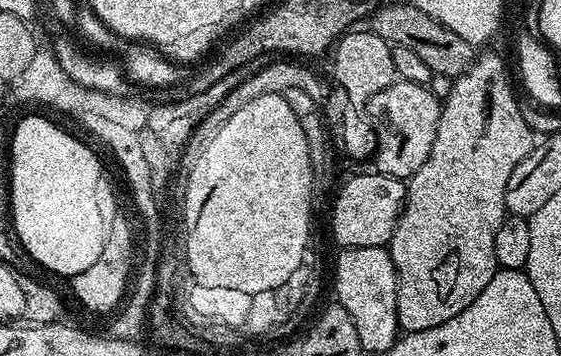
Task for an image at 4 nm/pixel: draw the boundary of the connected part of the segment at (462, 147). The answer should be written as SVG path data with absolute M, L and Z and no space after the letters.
M484 53L472 66L452 82L452 90L442 102L434 147L418 171L407 178L408 194L390 242L392 262L396 268L398 323L404 333L426 331L454 319L490 283L498 268L494 259L494 235L502 227L506 210L506 183L514 167L526 159L534 144L534 132L522 117L520 101L512 90L508 69L496 53Z

